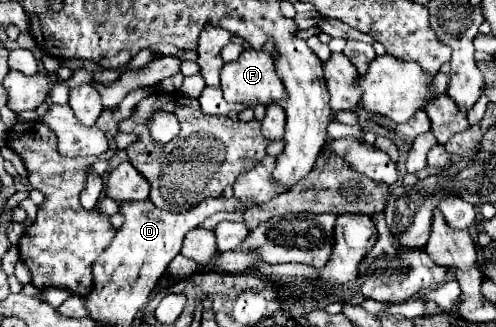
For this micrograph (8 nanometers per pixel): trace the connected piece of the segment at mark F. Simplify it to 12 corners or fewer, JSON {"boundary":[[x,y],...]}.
{"boundary":[[272,42],[244,50],[220,72],[226,102],[286,98]]}

